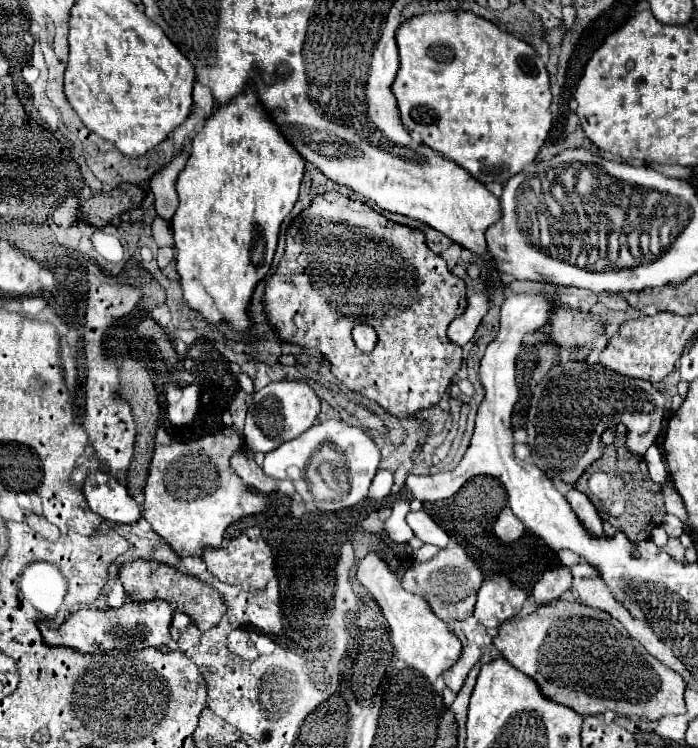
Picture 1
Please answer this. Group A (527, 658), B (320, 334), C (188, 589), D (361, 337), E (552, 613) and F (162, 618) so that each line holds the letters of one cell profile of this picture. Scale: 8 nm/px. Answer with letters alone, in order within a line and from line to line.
A E
B
C
D
F

